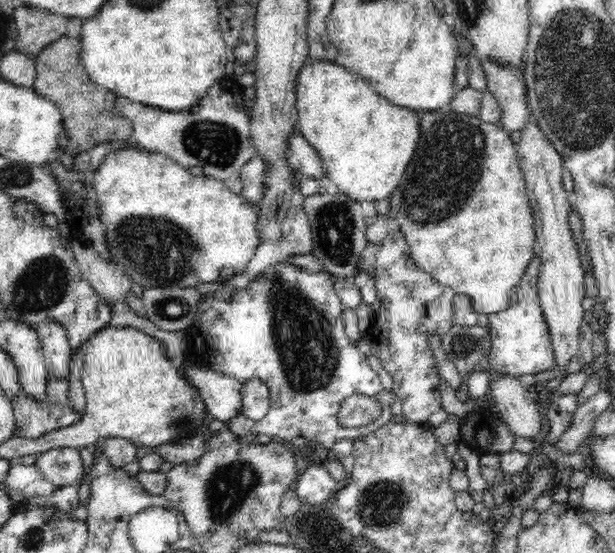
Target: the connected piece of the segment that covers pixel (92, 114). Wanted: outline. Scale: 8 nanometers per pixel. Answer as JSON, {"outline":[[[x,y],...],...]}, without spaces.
{"outline":[[[68,35],[56,39],[34,58],[36,78],[34,90],[44,98],[51,100],[60,109],[65,135],[71,139],[71,145],[77,149],[93,147],[93,141],[99,143],[125,140],[133,133],[133,124],[124,117],[115,105],[116,93],[102,89],[93,83],[82,62],[82,43],[80,38]]]}

